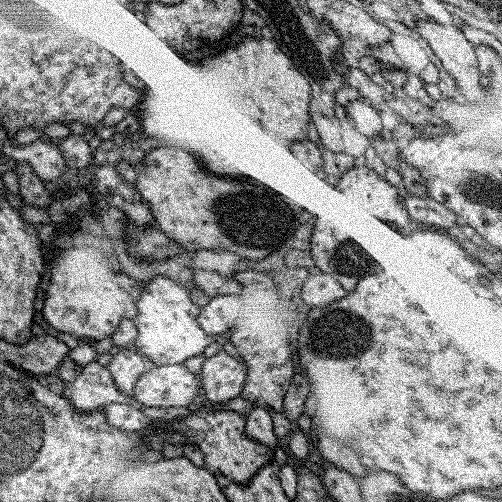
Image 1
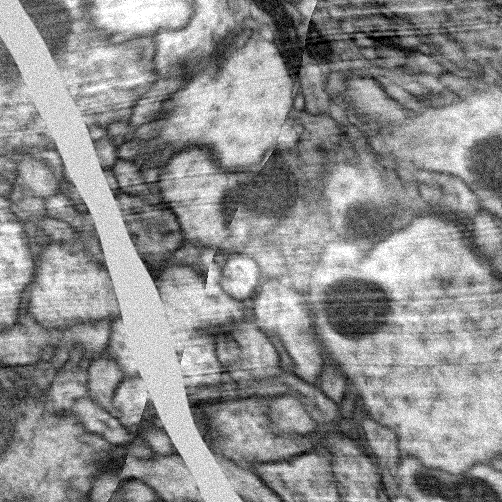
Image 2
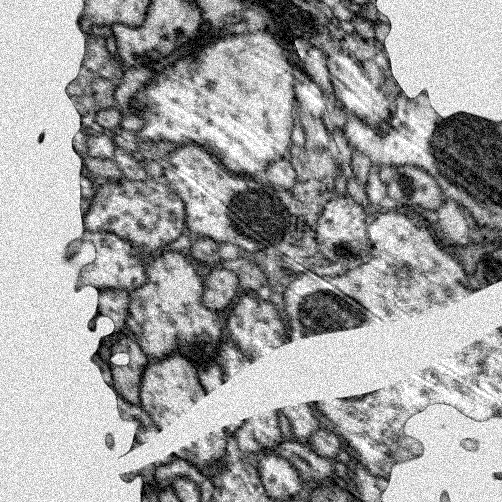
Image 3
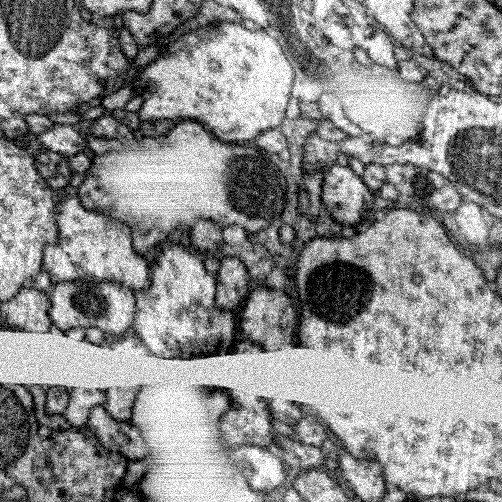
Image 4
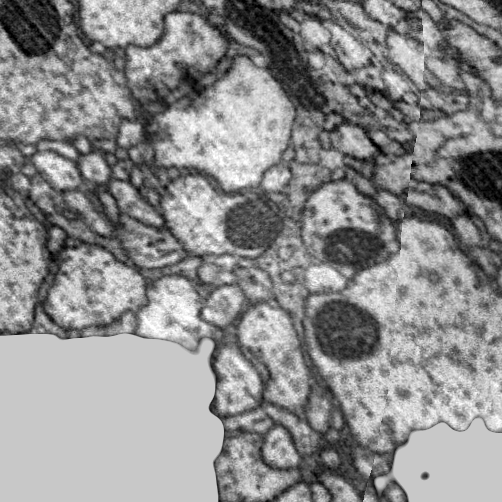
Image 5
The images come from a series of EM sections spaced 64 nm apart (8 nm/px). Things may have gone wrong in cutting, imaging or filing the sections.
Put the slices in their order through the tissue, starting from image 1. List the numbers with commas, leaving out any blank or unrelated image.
1, 5, 2, 3, 4

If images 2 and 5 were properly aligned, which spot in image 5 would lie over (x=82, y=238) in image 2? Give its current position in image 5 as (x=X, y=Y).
(x=101, y=240)

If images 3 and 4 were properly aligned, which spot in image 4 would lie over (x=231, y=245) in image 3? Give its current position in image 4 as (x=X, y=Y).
(x=234, y=223)

